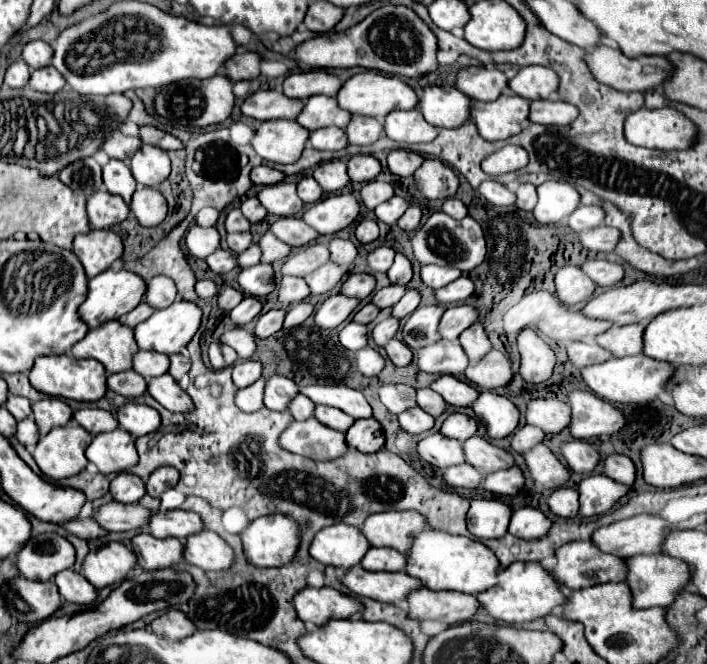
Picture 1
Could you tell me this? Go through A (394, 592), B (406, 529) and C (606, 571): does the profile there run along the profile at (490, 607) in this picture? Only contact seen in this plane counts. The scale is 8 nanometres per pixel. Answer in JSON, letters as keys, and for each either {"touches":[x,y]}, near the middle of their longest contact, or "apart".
{"A":"apart","B":"apart","C":{"touches":[554,578]}}

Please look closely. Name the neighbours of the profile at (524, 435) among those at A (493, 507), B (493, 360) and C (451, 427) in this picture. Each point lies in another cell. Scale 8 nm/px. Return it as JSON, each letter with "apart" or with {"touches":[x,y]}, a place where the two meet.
{"A":"apart","B":"apart","C":"apart"}

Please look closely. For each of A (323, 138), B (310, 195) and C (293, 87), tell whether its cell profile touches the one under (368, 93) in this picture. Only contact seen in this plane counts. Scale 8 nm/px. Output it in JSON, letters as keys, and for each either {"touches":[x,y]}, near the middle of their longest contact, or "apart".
{"A":"apart","B":"apart","C":{"touches":[340,88]}}

